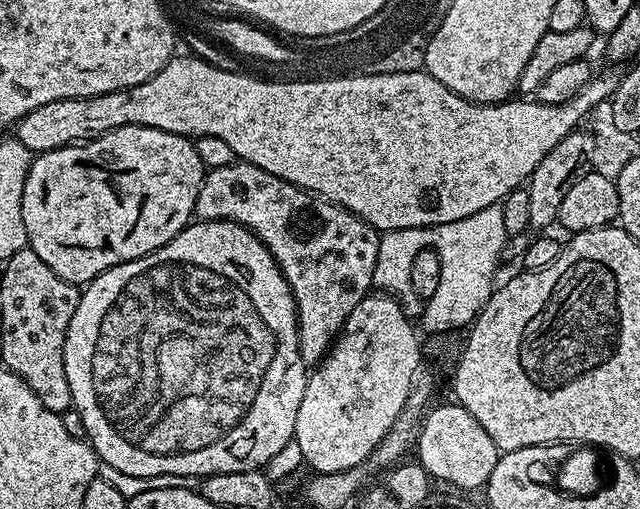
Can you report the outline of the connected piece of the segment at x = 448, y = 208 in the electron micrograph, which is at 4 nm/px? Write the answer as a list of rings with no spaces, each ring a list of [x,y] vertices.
[[[181,54],[175,55],[164,65],[161,70],[156,73],[152,78],[148,78],[148,82],[140,82],[140,86],[128,86],[124,90],[116,90],[115,92],[109,92],[108,94],[96,94],[95,96],[89,96],[88,98],[64,98],[63,100],[57,100],[56,102],[47,102],[44,106],[36,106],[36,110],[32,110],[32,114],[24,114],[24,118],[19,120],[16,125],[16,138],[27,148],[31,154],[37,154],[39,152],[51,152],[53,148],[66,148],[69,144],[85,144],[86,141],[94,139],[95,136],[102,136],[105,132],[111,132],[116,130],[120,126],[152,126],[156,130],[168,130],[172,134],[177,136],[188,136],[191,138],[197,138],[200,136],[211,136],[212,138],[220,138],[224,142],[228,142],[228,146],[232,146],[235,157],[239,161],[256,166],[260,170],[264,170],[268,174],[272,174],[276,178],[284,178],[284,182],[294,184],[298,188],[301,188],[304,192],[313,192],[314,195],[322,197],[323,200],[330,200],[333,204],[339,204],[341,208],[347,208],[352,214],[359,216],[364,222],[368,222],[374,228],[378,229],[379,233],[391,232],[392,230],[408,230],[409,228],[431,228],[437,224],[443,224],[444,222],[457,222],[459,218],[468,218],[468,214],[476,214],[480,210],[484,210],[484,206],[492,206],[506,199],[506,195],[510,192],[515,192],[517,188],[523,187],[529,181],[531,174],[536,170],[536,166],[540,166],[540,162],[544,159],[544,154],[548,154],[548,150],[552,150],[552,146],[556,146],[556,142],[560,142],[570,132],[575,131],[579,127],[578,124],[586,115],[589,114],[593,108],[598,108],[607,103],[610,97],[614,95],[616,86],[622,81],[622,72],[617,67],[610,66],[607,72],[591,75],[588,86],[584,86],[584,90],[580,90],[580,94],[576,94],[576,98],[568,98],[568,102],[560,102],[559,104],[541,104],[537,98],[518,98],[522,100],[514,100],[515,98],[507,98],[502,101],[501,104],[477,104],[471,100],[466,100],[463,96],[457,96],[452,90],[448,90],[448,86],[444,86],[444,82],[440,82],[436,78],[432,78],[429,72],[425,70],[419,70],[416,72],[410,72],[405,76],[386,76],[375,77],[367,80],[346,80],[339,81],[337,83],[317,83],[317,84],[296,84],[287,85],[283,87],[281,85],[265,85],[262,78],[259,78],[254,84],[234,84],[234,70],[232,70],[232,84],[228,82],[218,82],[218,78],[208,78],[208,66],[211,61],[206,58],[197,60],[194,56],[181,56]]]

